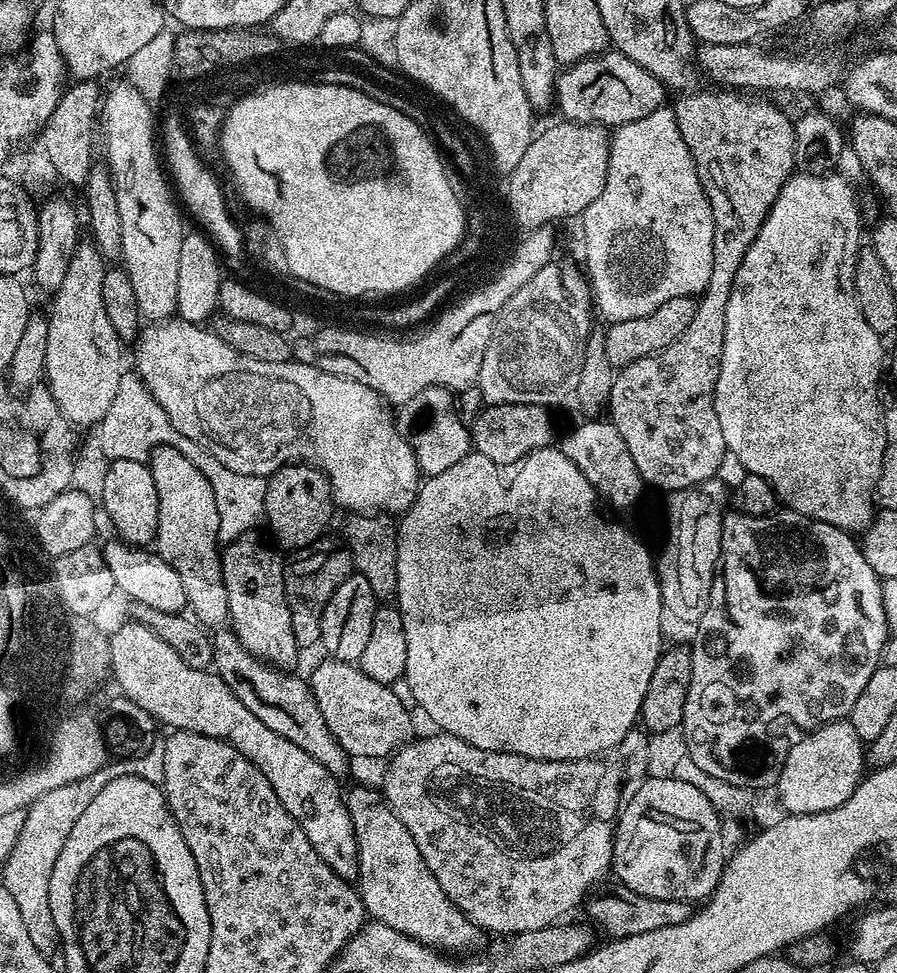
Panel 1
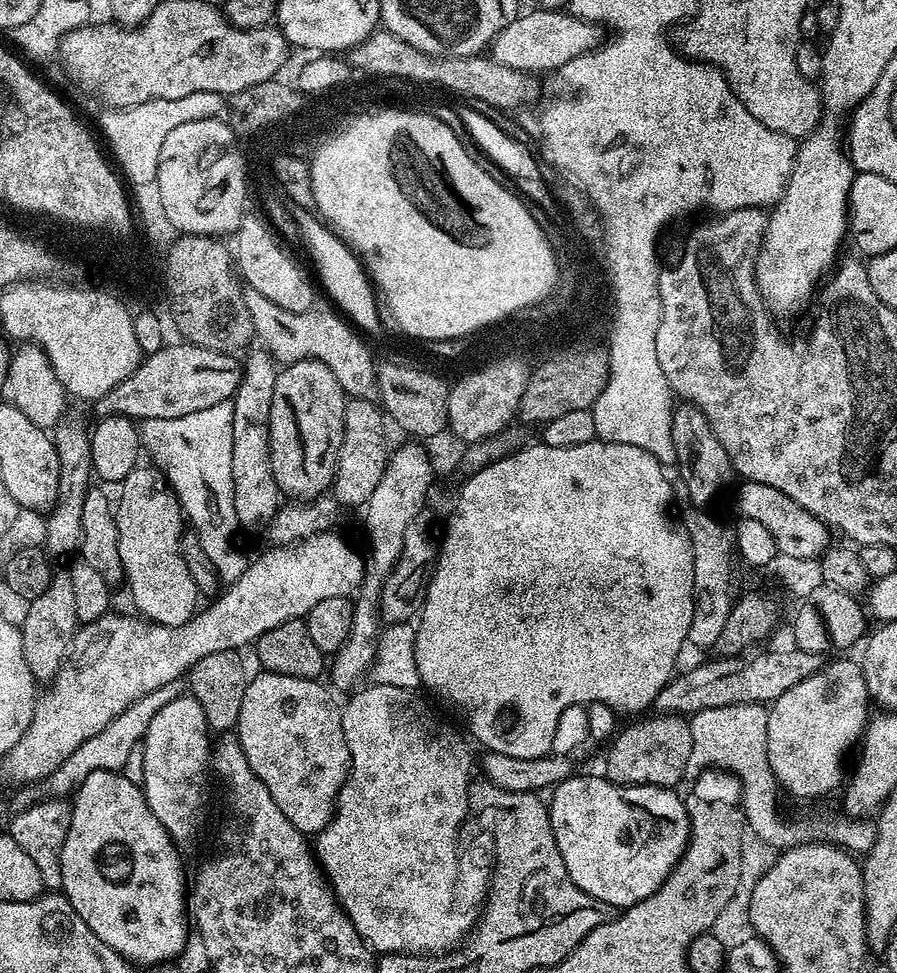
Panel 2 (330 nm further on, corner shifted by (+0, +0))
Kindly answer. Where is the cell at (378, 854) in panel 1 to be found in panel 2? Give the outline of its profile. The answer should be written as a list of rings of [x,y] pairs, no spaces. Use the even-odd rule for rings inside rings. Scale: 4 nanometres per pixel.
[[[261,671],[259,675],[253,675],[245,688],[234,735],[239,740],[242,750],[246,754],[246,762],[250,762],[250,770],[254,770],[254,774],[258,774],[258,778],[262,778],[266,790],[270,790],[270,798],[274,798],[274,802],[278,802],[278,810],[282,810],[282,814],[286,814],[286,818],[290,818],[290,822],[294,822],[294,826],[298,826],[300,832],[318,834],[336,815],[336,795],[342,790],[344,779],[348,777],[348,767],[350,766],[350,750],[346,746],[346,734],[342,734],[341,705],[339,703],[336,705],[335,698],[331,696],[333,693],[327,687],[324,689],[320,685],[321,681],[319,679],[307,680],[306,678],[294,678],[286,674],[265,671]]]

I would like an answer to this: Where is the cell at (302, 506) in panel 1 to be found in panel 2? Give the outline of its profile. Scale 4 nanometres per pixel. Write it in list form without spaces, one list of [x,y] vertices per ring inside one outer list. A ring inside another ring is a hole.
[[[299,360],[285,364],[277,371],[274,398],[270,398],[270,466],[274,482],[285,497],[296,502],[313,500],[331,489],[336,476],[336,463],[344,433],[344,402],[346,395],[334,374],[318,360]]]

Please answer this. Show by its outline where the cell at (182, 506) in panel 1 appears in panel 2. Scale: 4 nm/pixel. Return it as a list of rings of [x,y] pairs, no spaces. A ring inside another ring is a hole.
[[[137,466],[134,470],[130,470],[130,474],[126,474],[126,478],[118,485],[120,501],[117,499],[114,504],[114,515],[118,526],[118,554],[122,560],[128,592],[136,603],[135,611],[153,624],[177,628],[192,619],[198,611],[196,583],[194,578],[190,578],[190,570],[180,553],[180,538],[185,531],[186,520],[182,515],[182,501],[172,491],[167,476],[155,466],[147,467]]]

